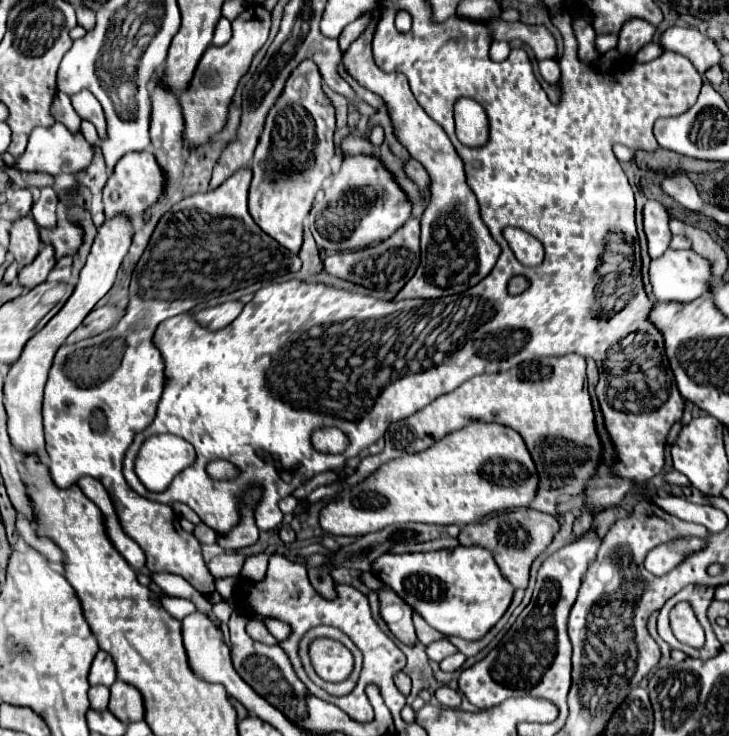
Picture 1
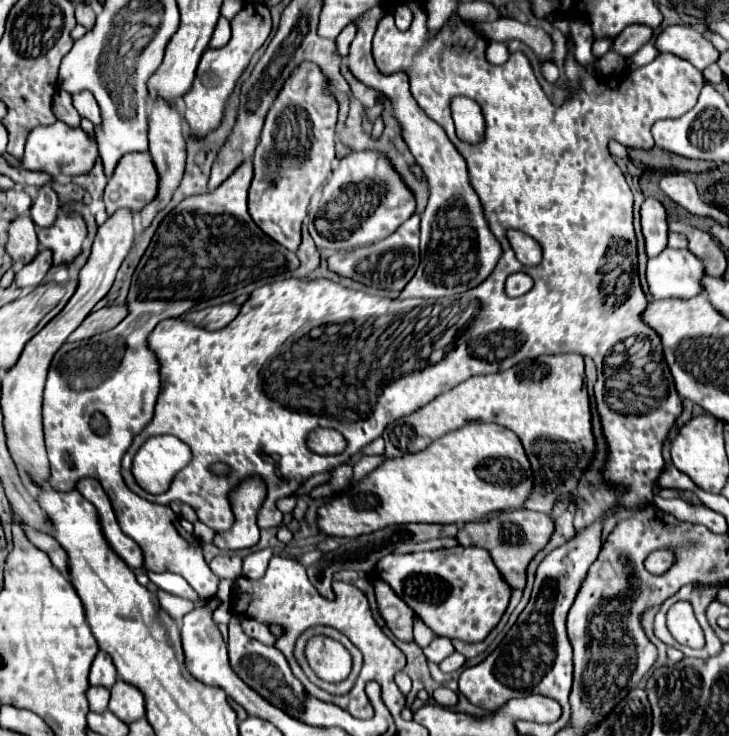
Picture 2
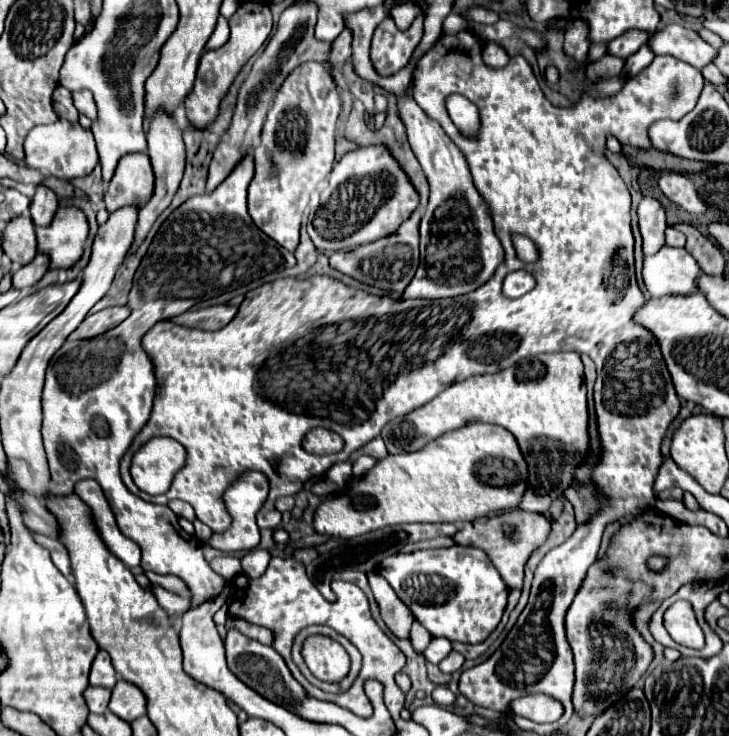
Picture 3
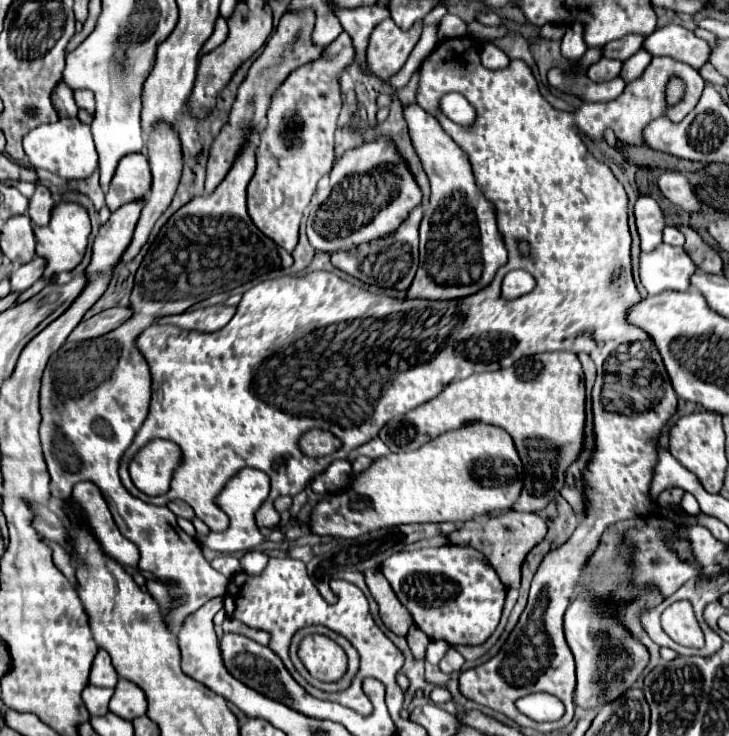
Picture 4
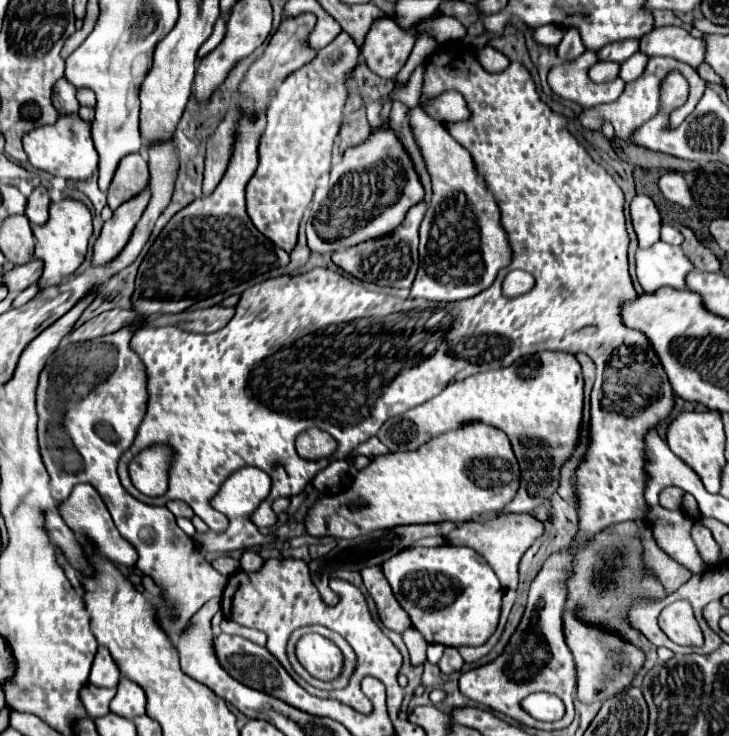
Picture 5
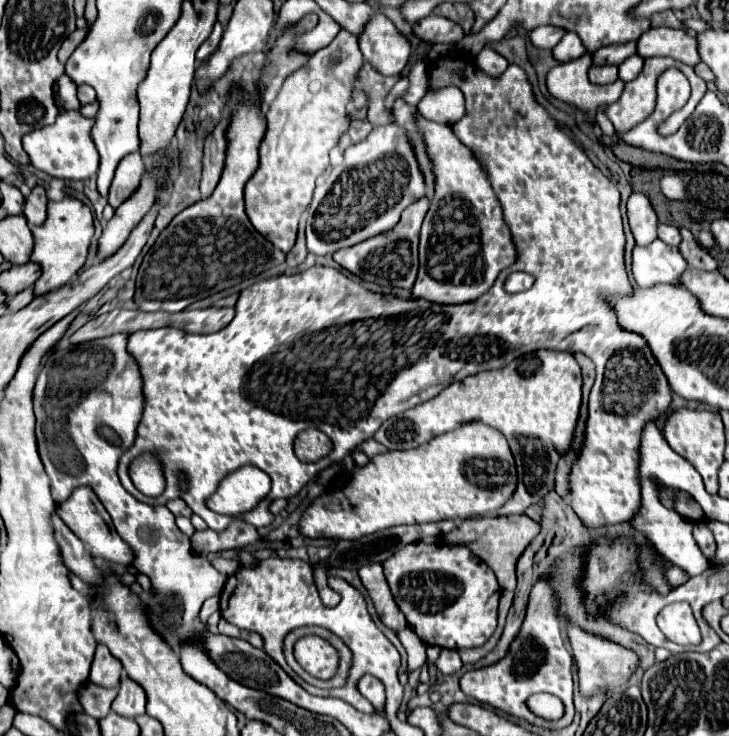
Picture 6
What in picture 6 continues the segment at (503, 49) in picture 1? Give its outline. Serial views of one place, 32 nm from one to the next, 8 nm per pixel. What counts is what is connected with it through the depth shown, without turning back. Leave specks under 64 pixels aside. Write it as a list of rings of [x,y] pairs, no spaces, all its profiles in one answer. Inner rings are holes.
[[[484,48],[484,50],[476,56],[476,66],[478,66],[484,74],[496,78],[496,76],[500,76],[500,74],[504,72],[502,66],[506,66],[506,58],[502,58],[498,52],[494,52],[494,50],[490,50],[490,48]]]

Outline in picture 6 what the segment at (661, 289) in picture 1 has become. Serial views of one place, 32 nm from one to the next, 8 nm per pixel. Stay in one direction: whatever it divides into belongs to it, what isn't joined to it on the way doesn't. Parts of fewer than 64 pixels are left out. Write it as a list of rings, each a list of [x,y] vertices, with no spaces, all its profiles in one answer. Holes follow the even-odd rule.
[[[654,240],[648,246],[634,246],[632,250],[632,274],[636,284],[652,286],[658,282],[674,284],[678,276],[688,268],[676,246],[668,246],[662,240]]]

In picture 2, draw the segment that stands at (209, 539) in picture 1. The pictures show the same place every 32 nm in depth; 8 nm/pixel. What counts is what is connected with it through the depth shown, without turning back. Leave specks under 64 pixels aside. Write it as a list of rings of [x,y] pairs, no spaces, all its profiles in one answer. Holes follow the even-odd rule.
[[[194,522],[194,536],[196,536],[202,544],[208,544],[208,542],[212,542],[212,538],[214,538],[214,530],[208,528],[208,526],[202,524],[202,522]]]

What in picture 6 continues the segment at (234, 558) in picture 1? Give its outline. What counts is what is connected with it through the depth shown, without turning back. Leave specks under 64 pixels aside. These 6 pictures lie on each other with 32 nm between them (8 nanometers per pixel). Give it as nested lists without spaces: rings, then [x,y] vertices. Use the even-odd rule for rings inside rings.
[[[214,558],[212,560],[212,566],[220,572],[220,574],[224,574],[224,576],[230,576],[232,572],[236,572],[236,568],[238,568],[238,560],[226,560],[226,558]]]

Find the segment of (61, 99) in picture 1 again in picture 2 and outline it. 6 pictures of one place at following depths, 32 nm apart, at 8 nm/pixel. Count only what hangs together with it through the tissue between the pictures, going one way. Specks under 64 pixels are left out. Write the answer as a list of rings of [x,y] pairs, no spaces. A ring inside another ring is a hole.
[[[58,88],[56,94],[54,94],[52,110],[54,110],[56,118],[62,120],[62,122],[66,122],[68,126],[80,126],[80,114],[72,106],[72,96],[68,92],[64,92],[62,88]]]

